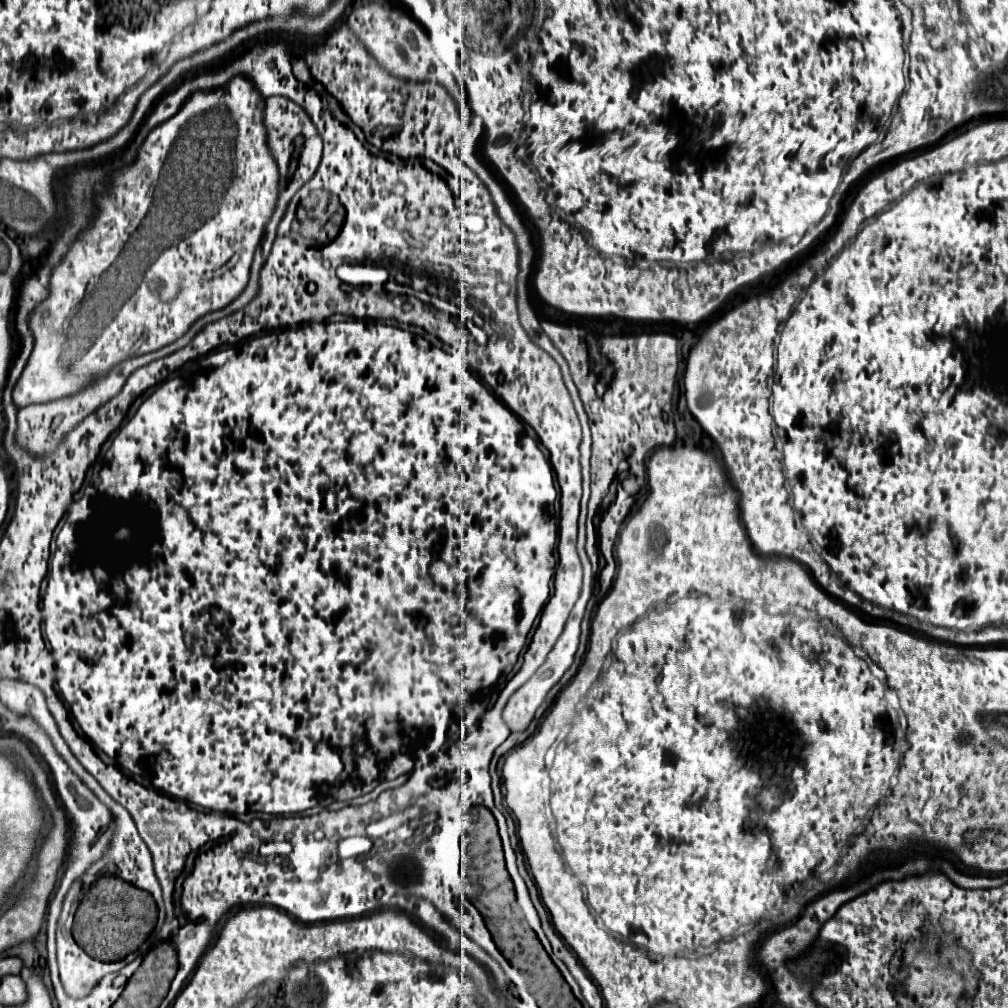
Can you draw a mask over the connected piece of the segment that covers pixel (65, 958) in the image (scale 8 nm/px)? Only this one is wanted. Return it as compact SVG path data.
M64 910L56 928L56 946L58 946L58 966L60 980L64 990L72 996L84 996L92 986L110 972L116 972L124 962L100 962L88 956L72 938L72 910Z

